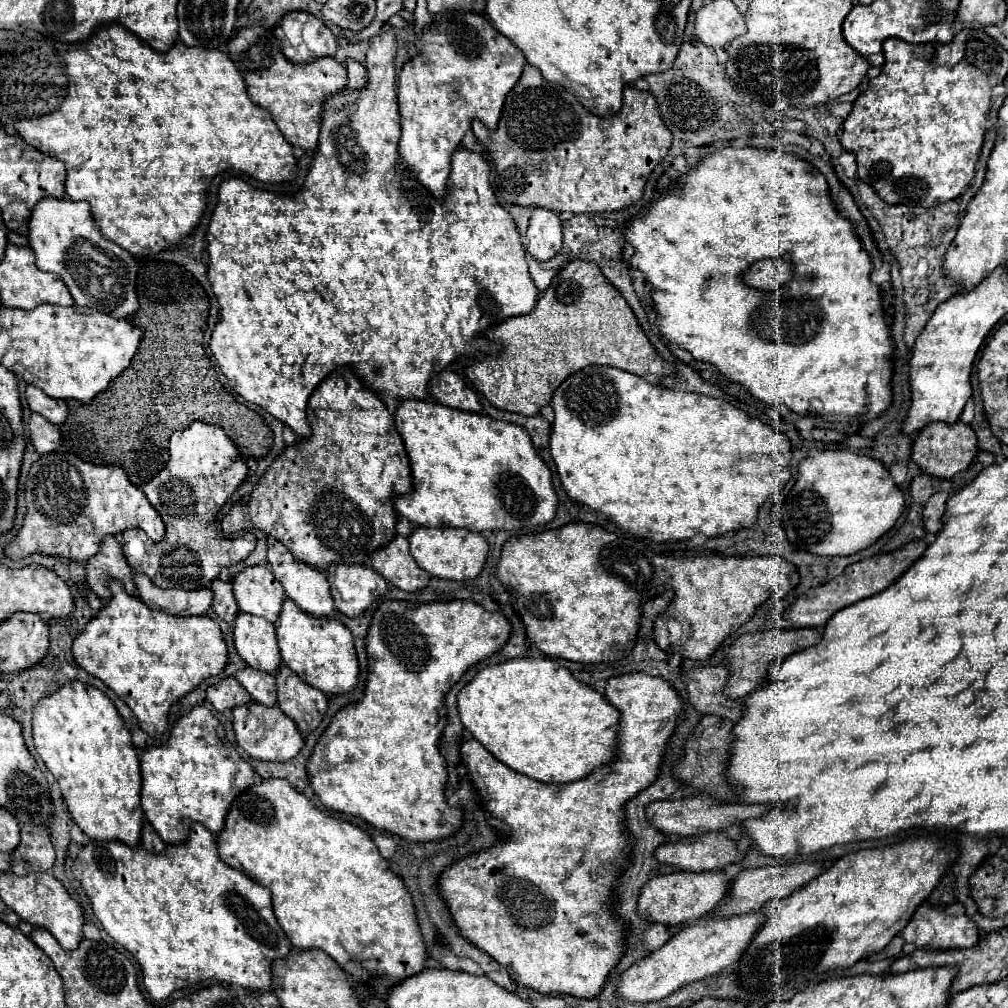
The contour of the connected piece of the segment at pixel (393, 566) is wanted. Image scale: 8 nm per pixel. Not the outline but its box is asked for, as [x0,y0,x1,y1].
[371,535,431,593]

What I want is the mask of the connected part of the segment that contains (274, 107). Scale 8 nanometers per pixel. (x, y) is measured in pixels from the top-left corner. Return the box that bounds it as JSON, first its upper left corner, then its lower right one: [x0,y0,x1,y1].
[227,25,347,151]

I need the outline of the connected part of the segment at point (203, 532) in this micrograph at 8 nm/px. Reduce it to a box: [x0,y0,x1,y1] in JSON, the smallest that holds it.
[119,427,255,589]

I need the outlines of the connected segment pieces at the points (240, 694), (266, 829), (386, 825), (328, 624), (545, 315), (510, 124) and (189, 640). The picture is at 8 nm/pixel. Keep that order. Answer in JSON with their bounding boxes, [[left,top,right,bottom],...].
[[207,677,253,711],[217,779,429,1001],[307,599,511,841],[277,599,359,697],[465,261,671,415],[471,65,671,215],[73,579,229,737]]

